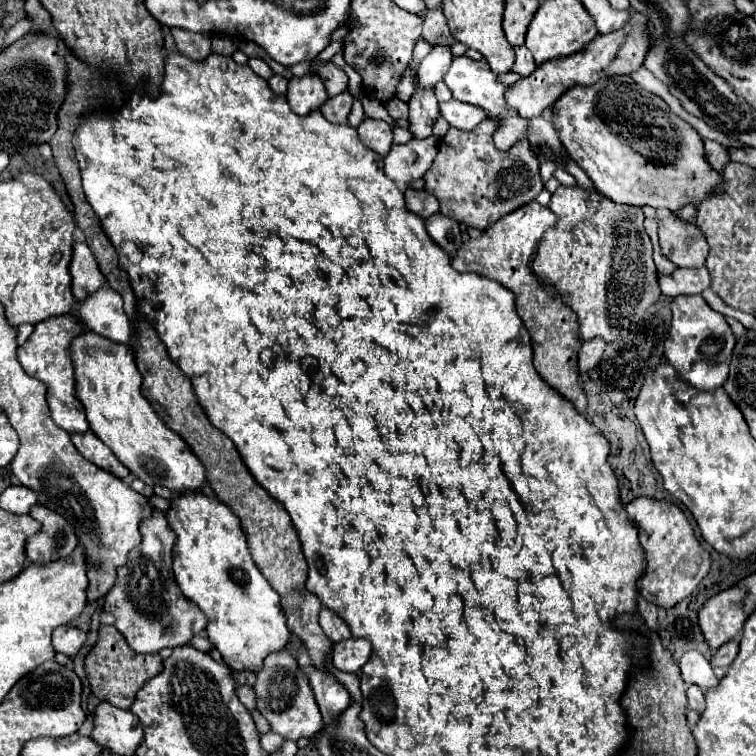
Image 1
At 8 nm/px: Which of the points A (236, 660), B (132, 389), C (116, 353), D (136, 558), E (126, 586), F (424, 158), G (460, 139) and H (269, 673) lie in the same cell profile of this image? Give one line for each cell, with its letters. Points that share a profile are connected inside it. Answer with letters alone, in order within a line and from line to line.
A
B C
D E
F
G
H

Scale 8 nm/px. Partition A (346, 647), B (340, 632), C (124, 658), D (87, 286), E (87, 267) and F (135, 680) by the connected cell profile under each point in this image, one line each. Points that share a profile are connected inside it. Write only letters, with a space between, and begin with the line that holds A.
A
B
C F
D E

